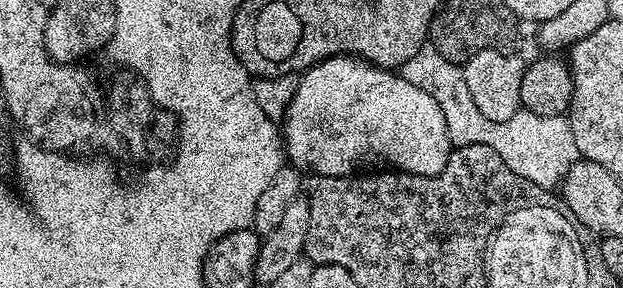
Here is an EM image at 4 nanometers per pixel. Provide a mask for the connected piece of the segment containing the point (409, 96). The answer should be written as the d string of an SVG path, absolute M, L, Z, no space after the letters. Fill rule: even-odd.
M349 56L326 58L301 75L299 87L286 106L285 124L284 154L289 165L302 172L311 170L319 179L354 176L367 168L393 168L431 178L444 172L452 149L444 112L440 112L440 104L424 88L408 84L401 73L382 70L371 62Z

